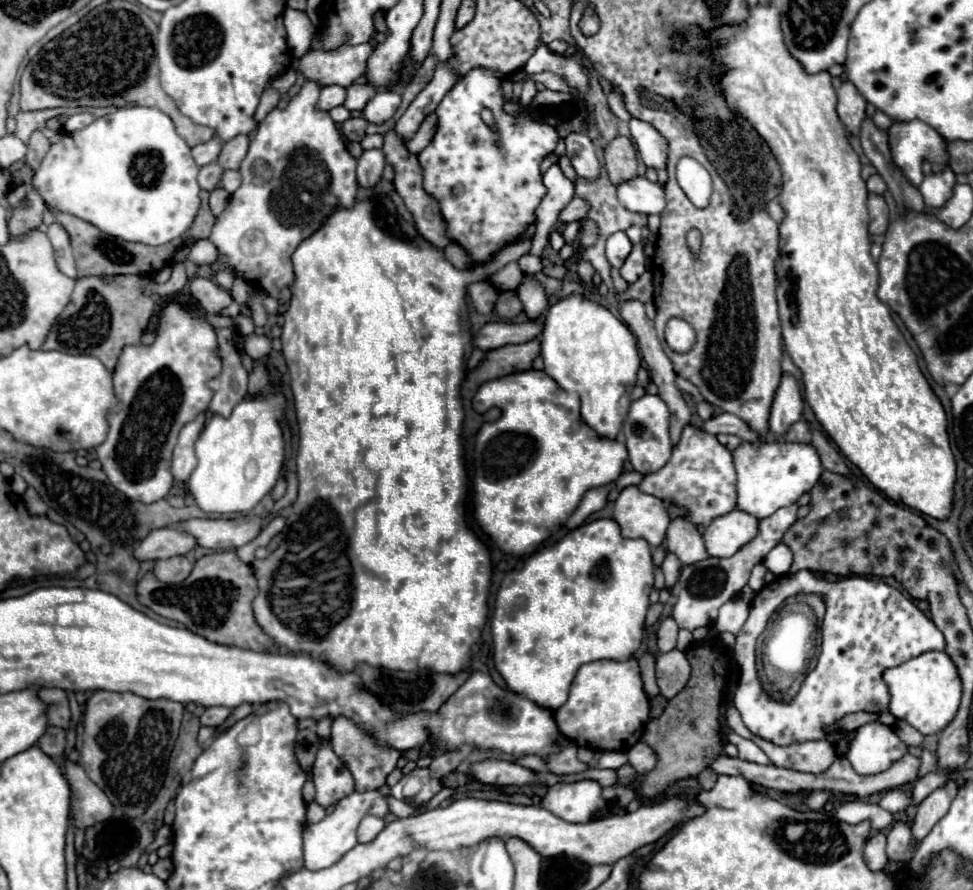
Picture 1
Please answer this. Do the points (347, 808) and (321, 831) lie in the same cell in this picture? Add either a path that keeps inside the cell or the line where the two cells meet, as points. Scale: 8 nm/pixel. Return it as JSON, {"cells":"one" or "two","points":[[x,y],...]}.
{"cells":"one","points":[[336,821]]}

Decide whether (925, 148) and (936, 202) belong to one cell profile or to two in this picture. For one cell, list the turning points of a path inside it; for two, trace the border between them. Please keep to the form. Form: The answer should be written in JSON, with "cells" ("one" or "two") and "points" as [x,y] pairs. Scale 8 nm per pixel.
{"cells":"two","points":[[919,189],[920,184],[922,184],[925,178],[923,169],[925,163],[929,163],[934,174],[943,172],[949,167]]}

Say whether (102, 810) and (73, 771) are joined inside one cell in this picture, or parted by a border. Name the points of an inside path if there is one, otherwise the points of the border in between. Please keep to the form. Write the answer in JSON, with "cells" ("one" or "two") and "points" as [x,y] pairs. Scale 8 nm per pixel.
{"cells":"one","points":[[87,791]]}

